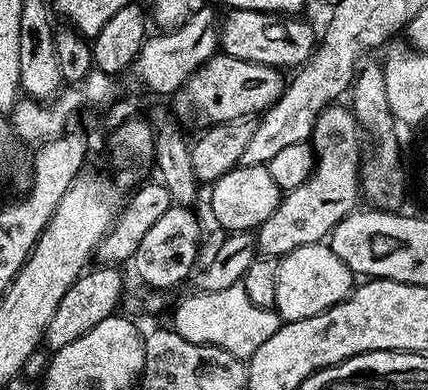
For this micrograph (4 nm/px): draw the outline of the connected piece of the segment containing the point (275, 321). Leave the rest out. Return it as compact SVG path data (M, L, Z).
M242 283L225 288L222 292L194 293L175 310L173 329L192 343L207 343L231 352L236 358L247 360L258 350L263 340L273 336L283 324L274 309L267 310L251 304Z

